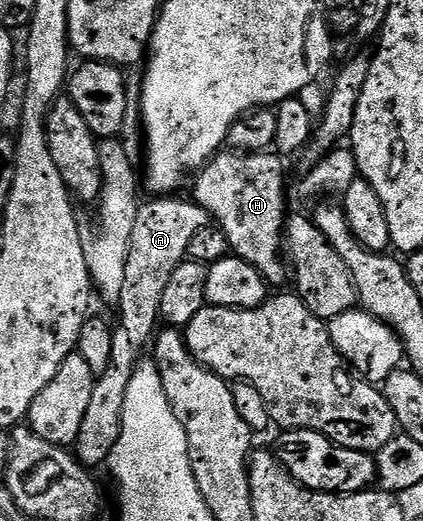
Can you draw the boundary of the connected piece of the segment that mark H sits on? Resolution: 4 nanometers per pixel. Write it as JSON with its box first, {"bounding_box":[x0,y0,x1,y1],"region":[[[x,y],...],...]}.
{"bounding_box":[193,151,289,286],"region":[[[220,151],[211,158],[209,164],[198,174],[195,181],[193,199],[210,215],[212,222],[222,231],[229,243],[231,253],[247,261],[272,286],[288,280],[289,269],[285,264],[285,230],[289,220],[287,197],[283,192],[287,185],[283,182],[284,158],[274,151],[236,155],[231,151]]]}

